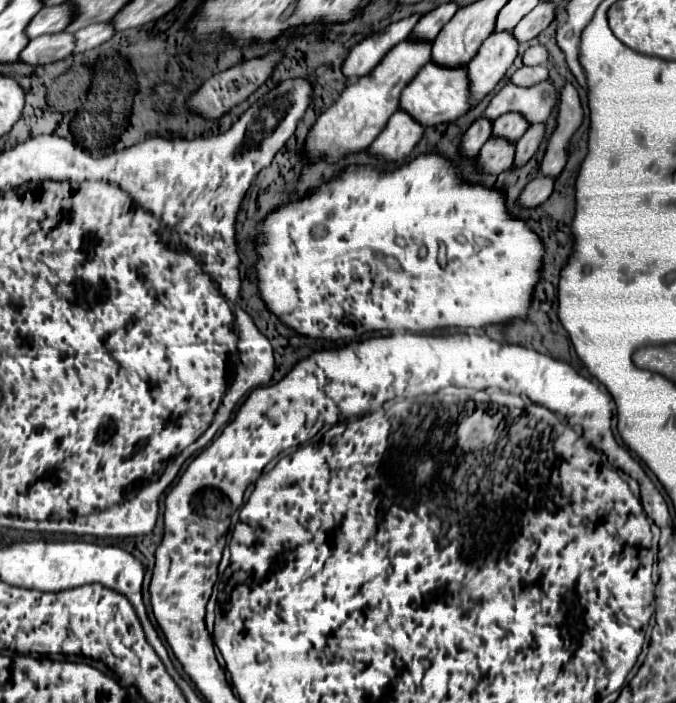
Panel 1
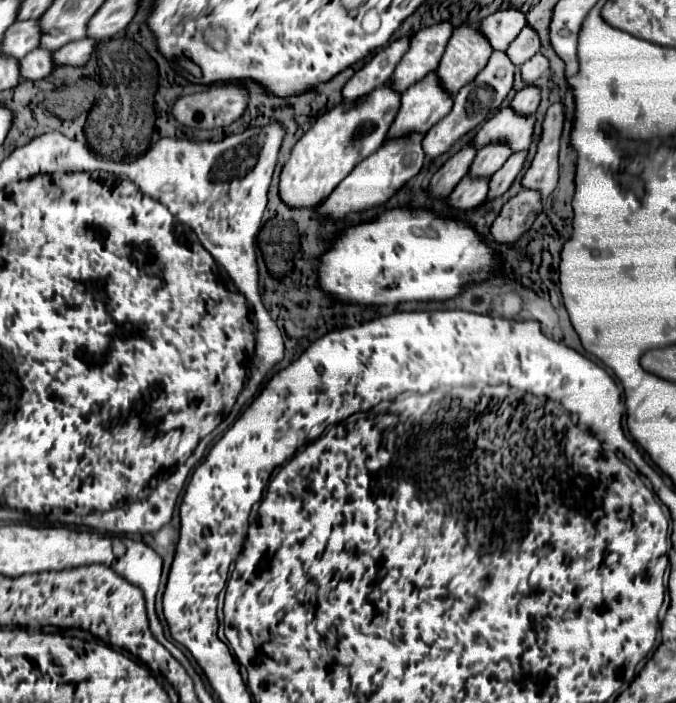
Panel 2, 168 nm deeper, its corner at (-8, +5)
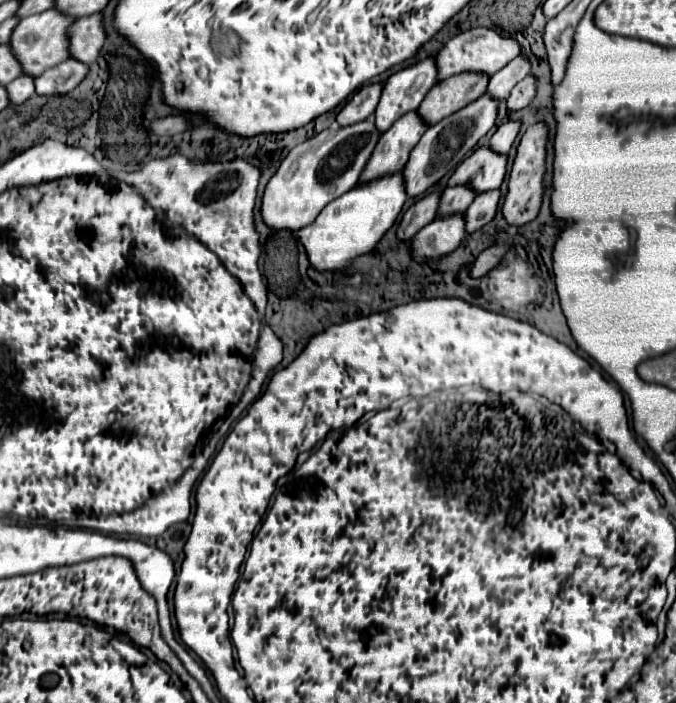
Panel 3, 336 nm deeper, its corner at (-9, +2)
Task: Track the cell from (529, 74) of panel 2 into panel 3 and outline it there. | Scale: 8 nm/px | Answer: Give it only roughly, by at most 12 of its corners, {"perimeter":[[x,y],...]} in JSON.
{"perimeter":[[529,74],[511,90],[507,106],[521,110],[537,94],[537,78]]}

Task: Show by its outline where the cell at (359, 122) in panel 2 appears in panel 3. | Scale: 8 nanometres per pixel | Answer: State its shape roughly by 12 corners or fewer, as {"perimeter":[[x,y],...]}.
{"perimeter":[[375,118],[295,146],[265,188],[265,224],[299,230],[359,176]]}

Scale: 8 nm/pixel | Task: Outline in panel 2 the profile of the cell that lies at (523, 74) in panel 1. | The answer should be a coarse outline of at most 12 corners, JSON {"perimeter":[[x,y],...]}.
{"perimeter":[[530,85],[510,103],[514,113],[526,117],[540,103],[540,89]]}

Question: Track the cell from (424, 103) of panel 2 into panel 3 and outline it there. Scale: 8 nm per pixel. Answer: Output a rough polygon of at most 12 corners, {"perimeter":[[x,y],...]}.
{"perimeter":[[417,110],[399,118],[377,142],[363,178],[391,174],[427,130]]}

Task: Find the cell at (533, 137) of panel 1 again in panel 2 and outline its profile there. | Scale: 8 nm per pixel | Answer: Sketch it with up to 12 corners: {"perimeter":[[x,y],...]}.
{"perimeter":[[526,151],[510,159],[490,177],[486,201],[508,191],[522,169]]}

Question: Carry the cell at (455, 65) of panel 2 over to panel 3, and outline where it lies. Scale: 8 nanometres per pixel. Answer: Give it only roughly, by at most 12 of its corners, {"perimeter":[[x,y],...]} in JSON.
{"perimeter":[[461,72],[437,82],[419,106],[427,124],[467,106],[489,76]]}

